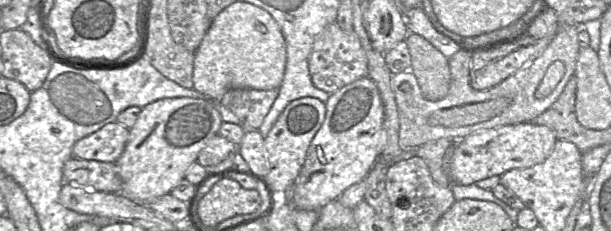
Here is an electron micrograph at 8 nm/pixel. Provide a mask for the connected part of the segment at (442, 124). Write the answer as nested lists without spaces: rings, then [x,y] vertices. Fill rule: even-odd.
[[[569,26],[559,29],[559,31],[553,37],[552,41],[549,43],[548,47],[540,56],[510,75],[507,79],[498,85],[487,90],[479,91],[471,87],[470,65],[472,53],[466,49],[461,49],[453,54],[450,58],[448,58],[451,75],[451,86],[447,95],[438,101],[430,101],[422,96],[417,79],[412,72],[393,74],[391,78],[391,88],[394,92],[399,116],[400,147],[402,149],[417,149],[424,143],[441,138],[461,140],[468,135],[481,130],[516,123],[530,122],[534,118],[538,117],[543,112],[548,110],[558,100],[570,78],[573,77],[573,75],[575,76],[575,70],[580,53],[580,43],[578,40],[579,28],[581,28],[581,26]],[[555,61],[562,61],[566,67],[566,72],[550,95],[543,99],[537,99],[535,97],[535,92],[543,77],[545,76],[549,66]],[[404,82],[408,83],[408,87],[405,87],[405,89],[402,90],[400,86]]]

